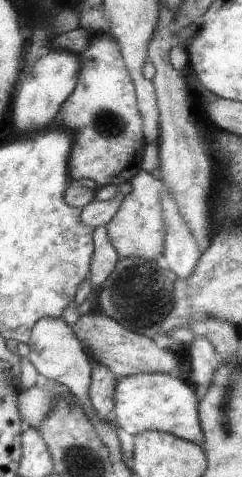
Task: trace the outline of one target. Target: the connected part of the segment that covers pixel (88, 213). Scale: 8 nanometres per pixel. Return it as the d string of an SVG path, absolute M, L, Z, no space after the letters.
M123 183L123 185L118 185L119 191L117 191L117 197L111 199L111 201L98 201L96 199L91 200L91 203L87 203L85 207L81 208L81 223L83 225L89 225L91 229L101 227L101 225L107 225L113 215L117 213L121 202L124 197L131 191L130 183Z

